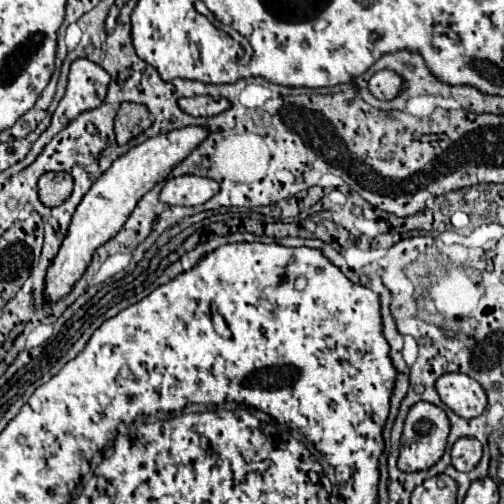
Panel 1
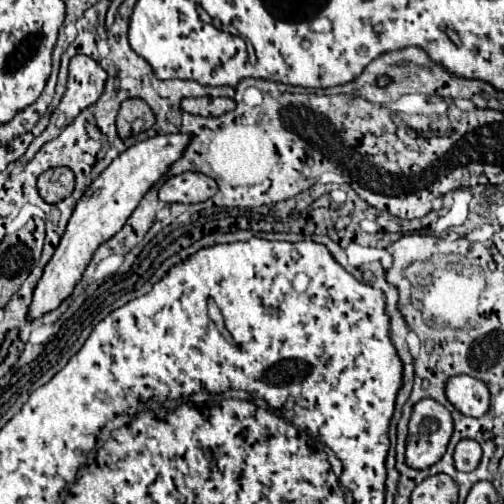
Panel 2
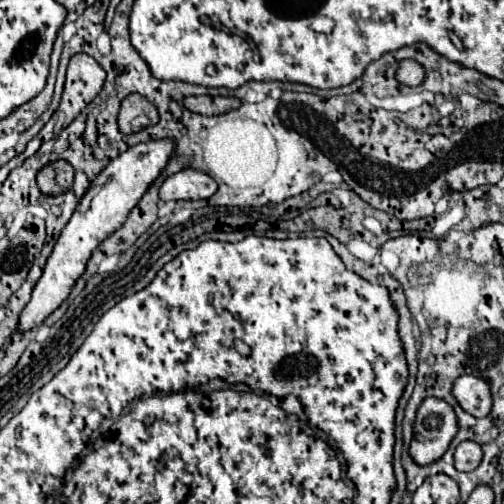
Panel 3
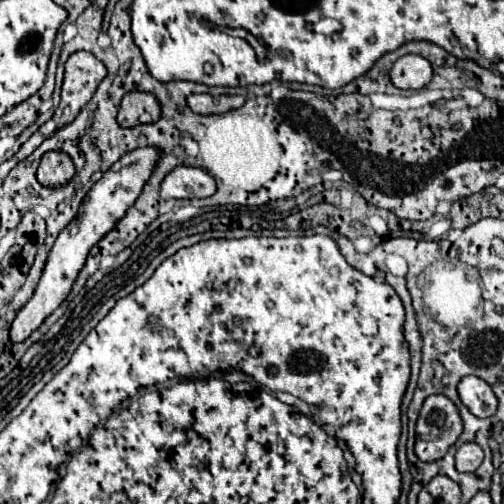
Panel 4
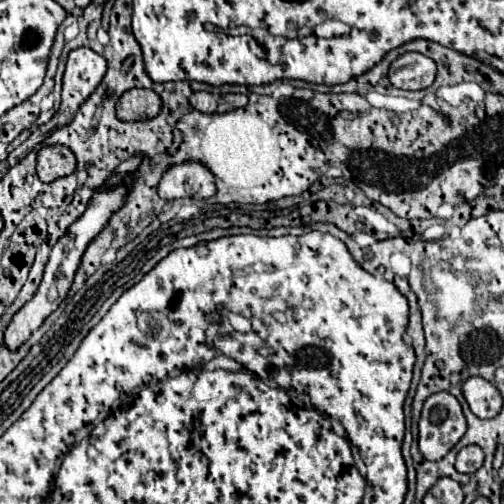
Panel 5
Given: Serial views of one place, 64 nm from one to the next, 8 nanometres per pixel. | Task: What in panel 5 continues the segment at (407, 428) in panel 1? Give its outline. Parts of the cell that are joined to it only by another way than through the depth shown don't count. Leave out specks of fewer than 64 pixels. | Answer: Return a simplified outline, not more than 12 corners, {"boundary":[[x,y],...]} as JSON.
{"boundary":[[428,396],[418,420],[420,454],[444,458],[466,432],[460,402]]}

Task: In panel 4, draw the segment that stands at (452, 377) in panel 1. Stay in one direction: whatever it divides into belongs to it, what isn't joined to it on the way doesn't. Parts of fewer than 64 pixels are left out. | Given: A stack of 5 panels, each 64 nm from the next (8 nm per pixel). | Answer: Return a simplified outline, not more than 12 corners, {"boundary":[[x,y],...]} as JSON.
{"boundary":[[478,376],[458,382],[462,404],[478,418],[498,408],[492,388]]}

